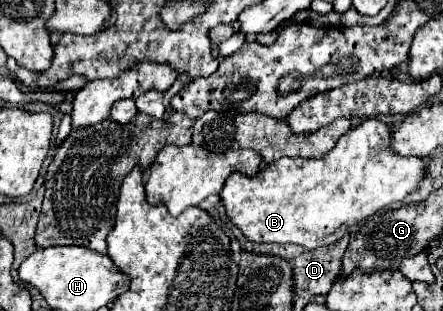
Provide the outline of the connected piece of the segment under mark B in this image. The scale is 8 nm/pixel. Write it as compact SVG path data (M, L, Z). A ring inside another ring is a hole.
M366 119L352 131L344 133L332 151L324 153L318 159L280 159L266 169L258 171L254 177L244 177L242 173L232 173L224 189L220 191L222 205L228 219L244 233L248 241L254 243L296 243L306 249L318 249L330 243L336 243L344 233L336 233L342 225L352 221L368 219L378 213L382 207L392 203L402 203L406 193L412 193L418 187L418 181L424 177L424 165L420 157L400 157L388 151L390 129L378 119Z

